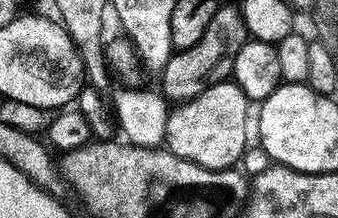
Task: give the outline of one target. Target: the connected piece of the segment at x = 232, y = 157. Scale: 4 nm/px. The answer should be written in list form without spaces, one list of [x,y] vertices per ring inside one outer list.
[[[235,80],[219,81],[214,87],[202,91],[202,95],[189,101],[179,102],[169,112],[163,144],[174,155],[178,155],[190,163],[198,163],[207,169],[233,168],[250,145],[250,140],[248,140],[248,108],[250,108],[248,97],[236,86]]]

